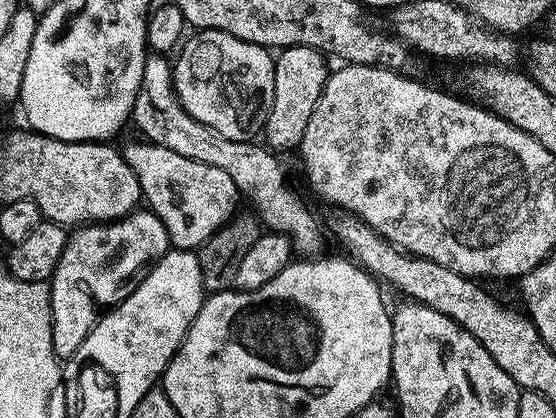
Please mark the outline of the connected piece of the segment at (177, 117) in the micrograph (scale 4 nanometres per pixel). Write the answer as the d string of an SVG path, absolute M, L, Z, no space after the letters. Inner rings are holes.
M146 54L143 65L143 79L139 85L139 93L135 97L135 105L131 116L132 126L137 126L142 131L144 138L156 147L171 149L171 153L179 153L179 157L187 157L191 161L199 161L203 165L215 165L215 169L223 169L235 181L238 192L249 199L253 199L252 210L258 219L268 230L278 231L281 235L286 235L293 242L293 250L301 257L317 257L321 251L321 229L323 233L323 223L317 220L317 215L305 204L305 199L289 184L289 175L285 172L285 167L280 163L278 156L274 154L268 146L257 141L231 141L231 137L223 137L223 133L215 133L211 125L203 125L191 117L183 109L179 97L173 88L173 63L164 54Z

